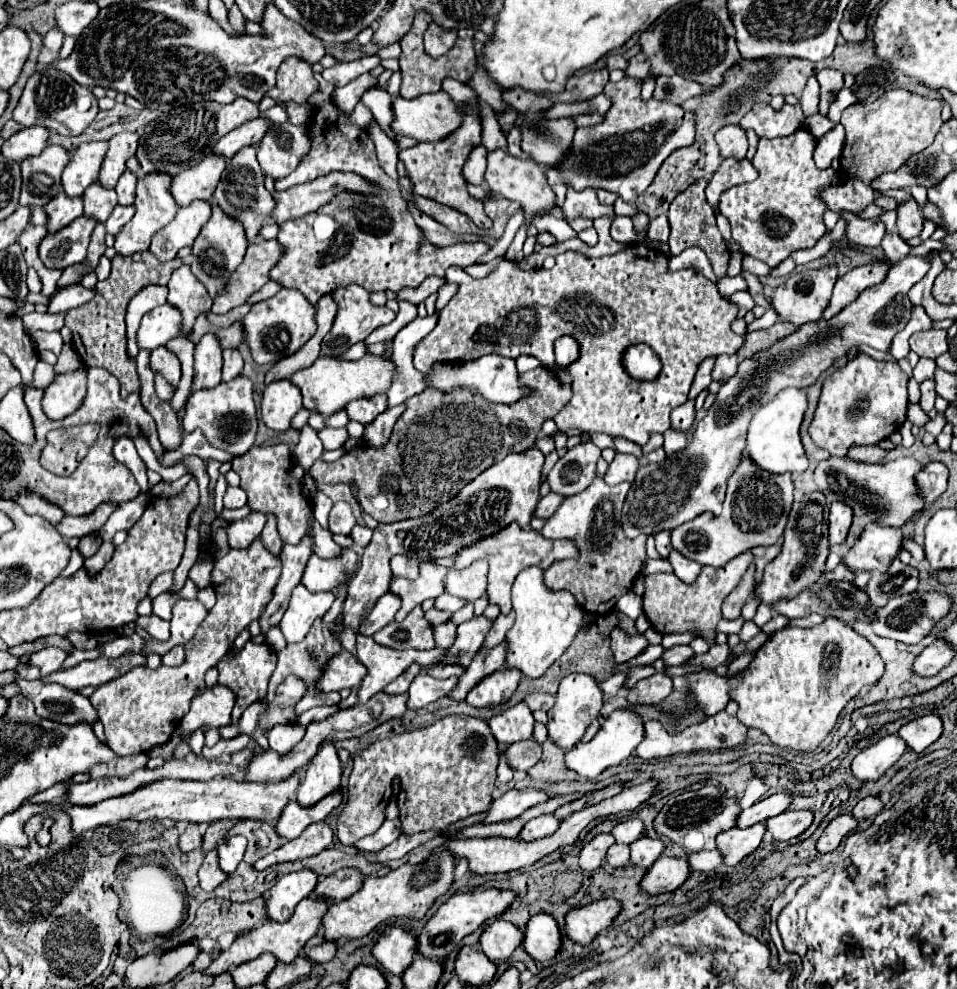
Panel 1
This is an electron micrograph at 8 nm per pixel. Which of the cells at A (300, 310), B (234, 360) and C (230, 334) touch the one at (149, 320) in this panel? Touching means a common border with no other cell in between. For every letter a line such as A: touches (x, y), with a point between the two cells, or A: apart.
A: apart
B: apart
C: apart

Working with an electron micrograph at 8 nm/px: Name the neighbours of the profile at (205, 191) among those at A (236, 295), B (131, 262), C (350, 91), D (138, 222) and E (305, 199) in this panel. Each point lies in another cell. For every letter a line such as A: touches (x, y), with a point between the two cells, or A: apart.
A: apart
B: apart
C: apart
D: touches (172, 194)
E: apart

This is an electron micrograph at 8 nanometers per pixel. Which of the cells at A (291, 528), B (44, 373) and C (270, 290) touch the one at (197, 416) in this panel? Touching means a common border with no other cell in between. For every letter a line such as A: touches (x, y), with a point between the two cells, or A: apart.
A: touches (244, 452)
B: apart
C: apart

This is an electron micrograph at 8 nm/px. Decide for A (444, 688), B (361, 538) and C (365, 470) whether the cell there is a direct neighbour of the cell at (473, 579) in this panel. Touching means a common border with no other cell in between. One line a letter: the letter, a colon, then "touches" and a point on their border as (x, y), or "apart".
A: apart
B: apart
C: apart

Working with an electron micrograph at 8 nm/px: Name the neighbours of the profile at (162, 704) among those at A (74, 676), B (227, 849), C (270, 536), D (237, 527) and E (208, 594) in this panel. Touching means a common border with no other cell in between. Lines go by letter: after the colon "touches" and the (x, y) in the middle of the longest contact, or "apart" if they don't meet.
A: touches (121, 675)
B: apart
C: touches (266, 548)
D: touches (246, 548)
E: touches (214, 595)

